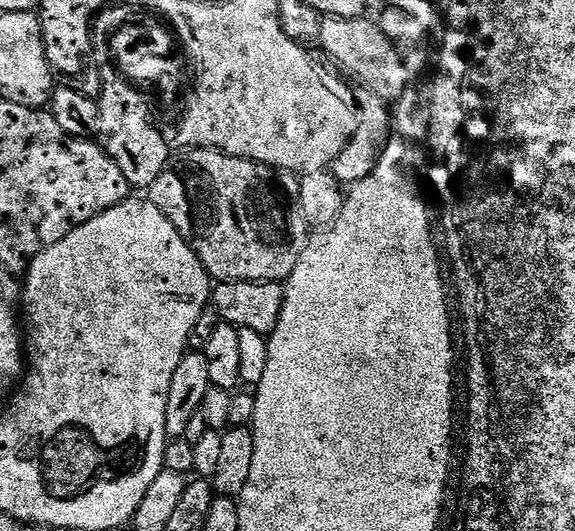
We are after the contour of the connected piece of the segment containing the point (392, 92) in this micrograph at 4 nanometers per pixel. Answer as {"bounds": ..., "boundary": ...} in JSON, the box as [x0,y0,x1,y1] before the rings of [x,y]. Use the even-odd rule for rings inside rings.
{"bounds":[318,16,407,100],"boundary":[[[368,16],[359,18],[330,18],[325,17],[321,24],[321,32],[318,37],[318,45],[329,54],[336,62],[341,62],[354,77],[360,82],[365,82],[364,86],[373,90],[378,97],[385,100],[399,100],[403,96],[403,90],[407,86],[407,72],[395,44],[383,31],[381,23],[374,20],[371,22]]]}

